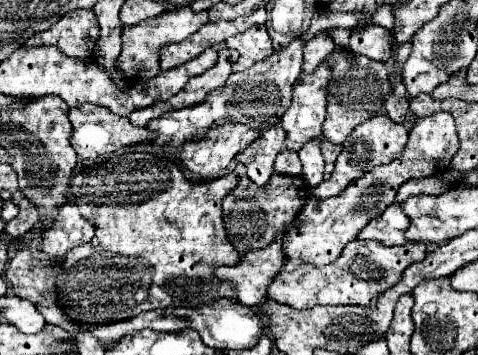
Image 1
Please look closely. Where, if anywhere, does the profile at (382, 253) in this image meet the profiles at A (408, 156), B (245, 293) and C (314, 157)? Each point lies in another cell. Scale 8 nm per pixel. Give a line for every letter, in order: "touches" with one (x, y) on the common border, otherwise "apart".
A: touches (322, 265)
B: touches (270, 283)
C: apart

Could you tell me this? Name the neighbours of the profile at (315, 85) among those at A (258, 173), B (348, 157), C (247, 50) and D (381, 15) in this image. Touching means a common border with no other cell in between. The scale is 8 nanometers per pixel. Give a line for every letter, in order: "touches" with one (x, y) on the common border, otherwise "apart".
A: touches (284, 134)
B: apart
C: apart
D: apart

